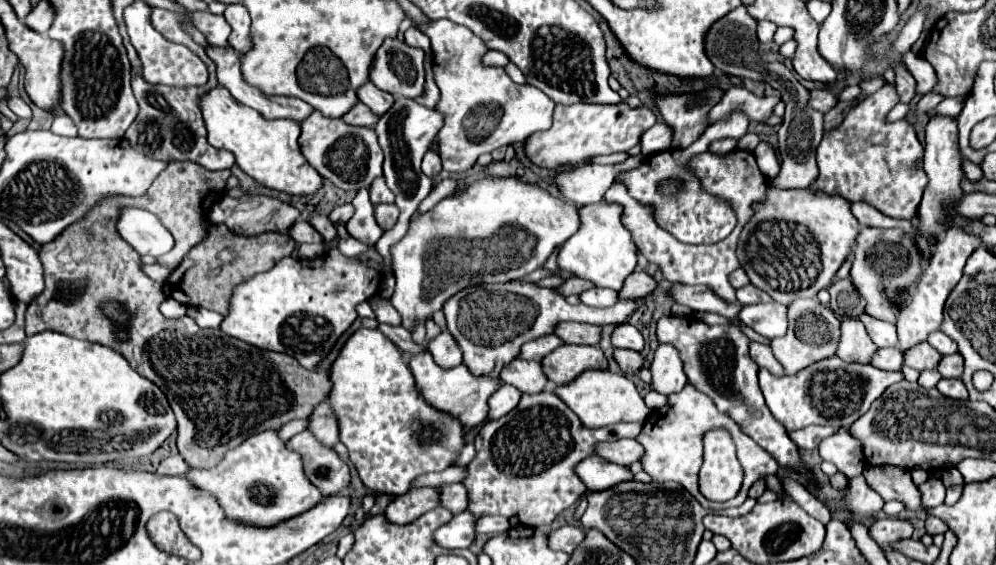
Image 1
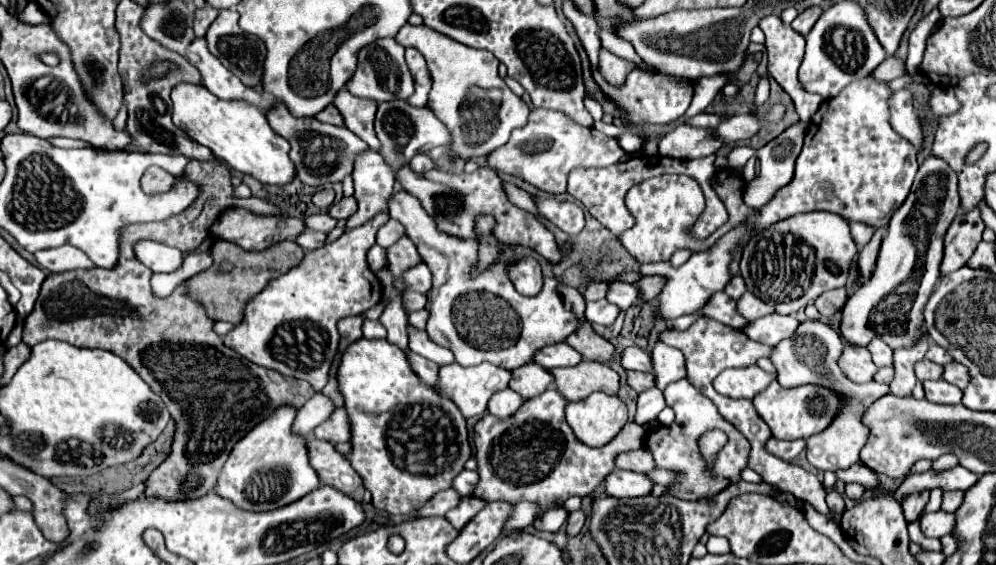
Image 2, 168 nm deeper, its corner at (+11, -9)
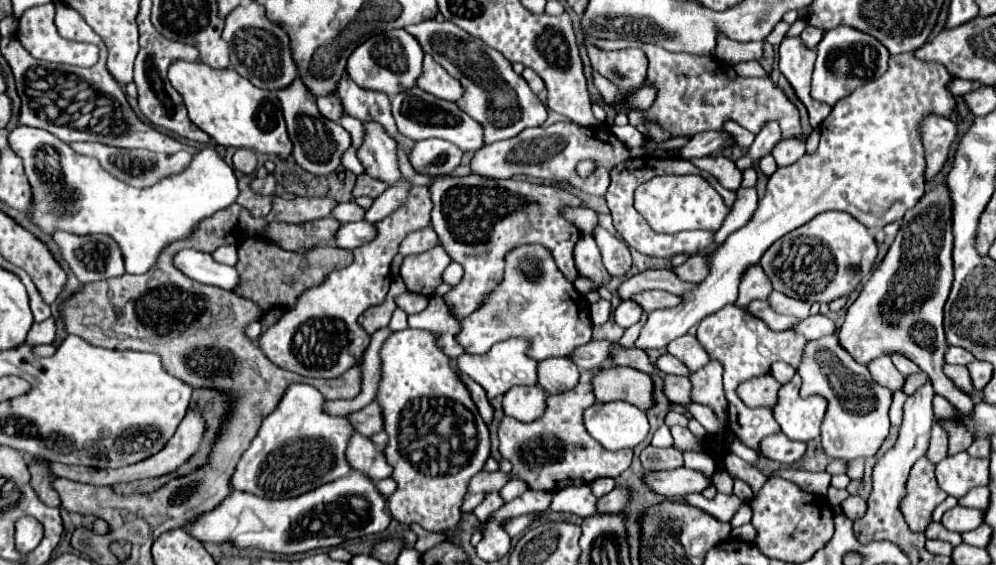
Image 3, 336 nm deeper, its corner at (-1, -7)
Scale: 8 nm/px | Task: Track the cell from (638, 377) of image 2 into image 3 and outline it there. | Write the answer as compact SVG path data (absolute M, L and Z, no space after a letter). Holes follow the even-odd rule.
M664 375L664 393L672 403L690 403L690 379Z

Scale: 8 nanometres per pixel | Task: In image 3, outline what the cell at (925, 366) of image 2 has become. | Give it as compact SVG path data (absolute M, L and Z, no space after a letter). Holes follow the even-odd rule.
M944 365L944 375L962 391L966 391L972 399L976 399L976 395L972 393L972 381L968 375L968 369L962 365Z

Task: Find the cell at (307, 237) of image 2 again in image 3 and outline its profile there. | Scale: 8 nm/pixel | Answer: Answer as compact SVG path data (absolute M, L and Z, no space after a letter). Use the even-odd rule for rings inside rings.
M366 221L344 223L334 233L334 245L340 249L354 249L354 247L360 247L360 245L372 241L374 235L376 235L376 231L374 231L372 223L366 223Z

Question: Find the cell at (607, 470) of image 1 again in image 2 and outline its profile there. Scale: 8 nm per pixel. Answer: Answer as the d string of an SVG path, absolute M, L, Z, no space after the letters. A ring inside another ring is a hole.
M614 469L606 479L606 491L612 497L644 497L650 495L654 481L644 473Z

